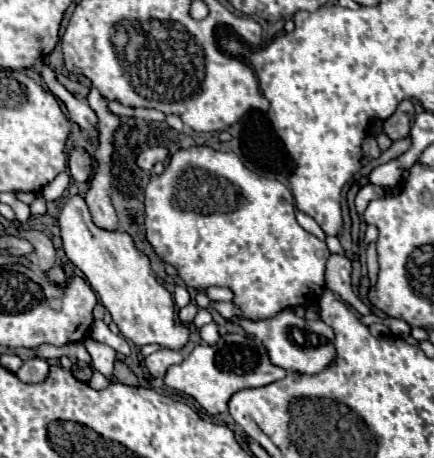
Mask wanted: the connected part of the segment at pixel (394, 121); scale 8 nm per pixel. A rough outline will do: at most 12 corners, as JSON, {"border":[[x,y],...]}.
{"border":[[402,100],[394,116],[384,122],[392,142],[406,138],[414,116],[412,102]]}

